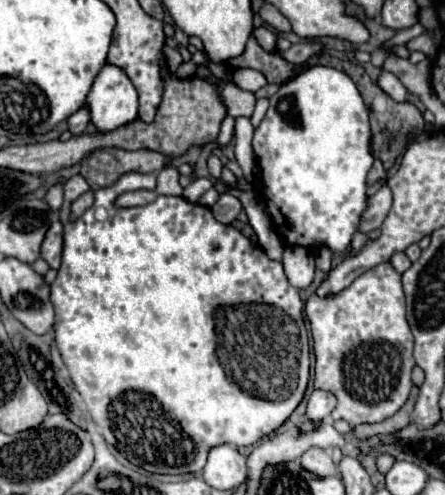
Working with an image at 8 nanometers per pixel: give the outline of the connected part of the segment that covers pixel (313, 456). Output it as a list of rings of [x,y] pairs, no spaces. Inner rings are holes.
[[[309,448],[301,456],[301,466],[317,476],[335,476],[337,474],[337,466],[333,464],[331,456],[323,448]]]

